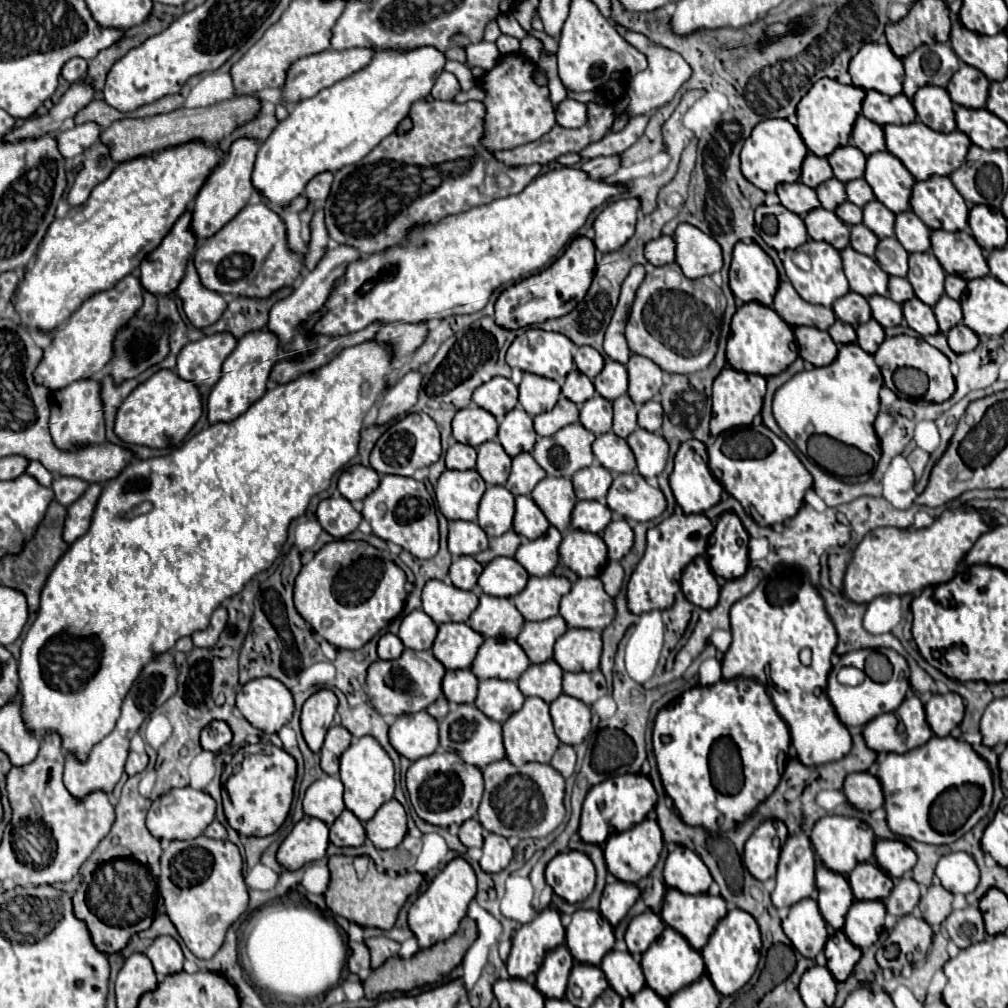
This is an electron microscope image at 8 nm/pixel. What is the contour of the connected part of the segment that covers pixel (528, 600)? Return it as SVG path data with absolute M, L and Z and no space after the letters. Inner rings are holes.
M530 576L526 588L512 598L524 620L546 620L558 614L558 604L564 594L570 592L570 580L566 576Z

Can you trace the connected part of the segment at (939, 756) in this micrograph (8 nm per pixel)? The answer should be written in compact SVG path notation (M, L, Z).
M932 736L928 744L924 744L922 748L914 748L914 752L906 752L906 754L890 752L882 756L882 760L878 762L876 778L880 780L884 792L884 810L886 810L888 828L900 838L912 838L924 844L940 846L940 844L950 844L950 840L954 840L954 836L938 836L938 832L934 832L930 824L926 824L926 812L930 810L930 804L944 790L964 784L972 784L980 788L980 804L974 816L970 816L970 824L976 824L982 816L986 816L992 802L990 768L986 768L986 762L970 748L970 744L962 744L952 736L946 738Z

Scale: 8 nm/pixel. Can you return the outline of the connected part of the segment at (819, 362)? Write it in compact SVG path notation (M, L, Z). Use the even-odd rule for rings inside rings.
M794 328L800 356L812 366L830 366L838 356L838 346L832 342L830 334L818 328Z

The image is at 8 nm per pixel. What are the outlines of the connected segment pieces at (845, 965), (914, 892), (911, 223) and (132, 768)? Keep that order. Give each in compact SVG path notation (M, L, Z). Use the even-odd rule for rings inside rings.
M836 930L828 942L826 942L826 958L828 958L828 970L832 972L832 976L838 980L838 982L844 982L854 966L858 964L860 960L860 950L854 948L854 944L850 944L850 940L846 940L846 934L842 930Z
M902 876L900 880L894 880L894 888L890 896L886 896L884 906L892 916L902 918L910 914L914 906L918 906L918 900L920 900L920 886L914 884L910 876Z
M912 212L896 214L896 238L906 252L928 252L930 250L930 228Z
M130 752L124 770L126 770L128 776L132 776L132 774L142 772L142 770L146 768L146 764L148 764L148 756L146 756L146 752L142 752L142 754L138 754L138 752Z

